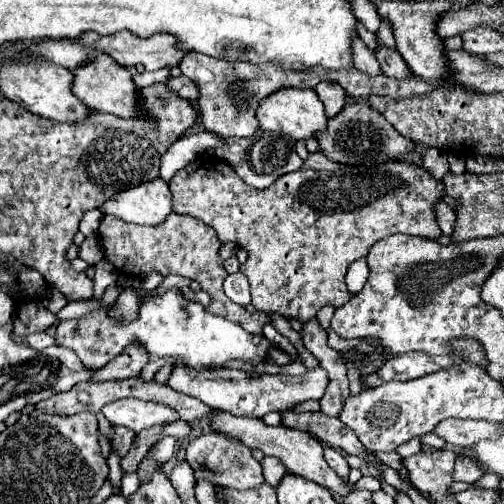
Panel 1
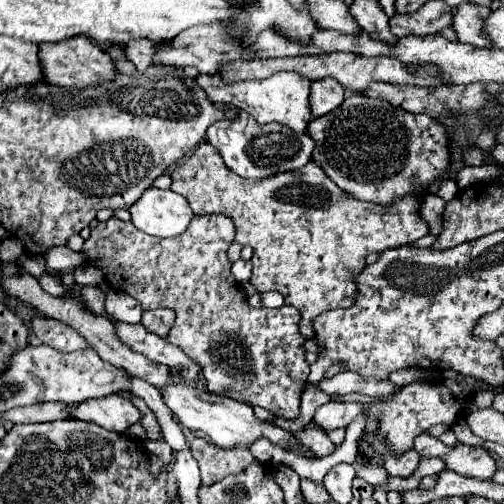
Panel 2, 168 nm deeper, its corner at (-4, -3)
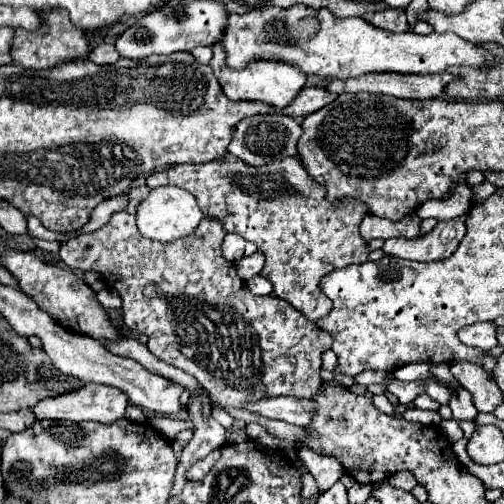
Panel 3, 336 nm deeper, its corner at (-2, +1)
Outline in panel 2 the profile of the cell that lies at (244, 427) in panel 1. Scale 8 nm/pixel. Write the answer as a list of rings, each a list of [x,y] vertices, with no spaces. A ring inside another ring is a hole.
[[[172,385],[172,387],[162,387],[160,389],[162,401],[164,405],[178,417],[182,427],[188,427],[192,431],[204,431],[206,435],[210,435],[214,439],[216,445],[220,445],[222,449],[230,449],[234,445],[252,445],[258,437],[268,437],[272,443],[288,449],[288,447],[298,447],[298,441],[294,439],[292,433],[274,427],[266,421],[260,421],[254,417],[252,407],[238,403],[234,399],[228,397],[220,397],[220,395],[212,395],[208,391],[198,391],[196,387],[188,387],[188,385]]]

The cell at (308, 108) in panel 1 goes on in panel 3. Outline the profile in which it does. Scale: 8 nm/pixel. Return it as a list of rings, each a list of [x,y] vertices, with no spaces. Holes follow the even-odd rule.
[[[214,47],[214,57],[210,61],[210,67],[212,67],[214,77],[218,79],[224,95],[232,101],[262,101],[262,103],[272,105],[276,109],[284,109],[296,99],[298,91],[302,91],[306,87],[306,75],[300,69],[296,69],[292,65],[286,65],[286,63],[254,61],[242,71],[230,71],[224,65],[224,61],[226,61],[226,55],[224,55],[222,47]]]

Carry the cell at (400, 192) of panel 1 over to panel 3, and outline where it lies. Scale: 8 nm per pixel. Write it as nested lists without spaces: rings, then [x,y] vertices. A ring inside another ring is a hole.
[[[226,153],[224,157],[208,163],[180,163],[156,171],[146,179],[146,185],[148,187],[176,185],[190,191],[196,197],[200,209],[206,215],[218,217],[228,233],[238,233],[242,239],[256,243],[258,253],[266,257],[260,275],[274,285],[274,293],[280,299],[286,299],[292,307],[302,311],[302,315],[306,315],[310,321],[324,317],[332,307],[330,299],[322,295],[322,287],[320,287],[322,277],[328,275],[330,271],[368,261],[370,245],[360,235],[360,223],[370,213],[366,211],[366,203],[358,199],[340,199],[338,203],[330,203],[326,199],[326,187],[322,187],[322,183],[318,183],[316,179],[310,179],[308,171],[302,167],[302,161],[298,157],[268,163],[262,167],[250,167],[240,159],[236,159],[234,155]]]

